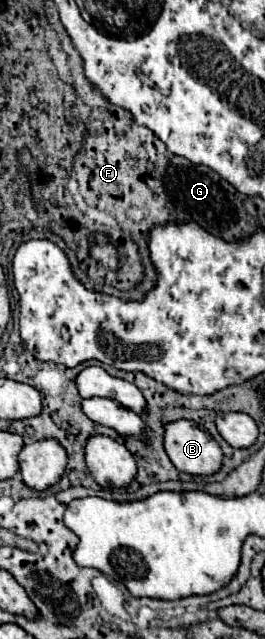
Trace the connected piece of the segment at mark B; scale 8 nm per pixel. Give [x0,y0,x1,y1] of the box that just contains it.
[165,420,223,476]

